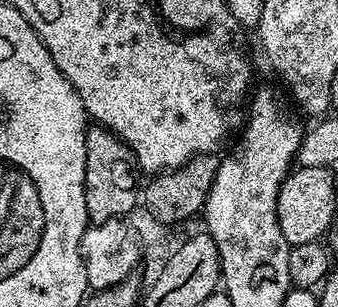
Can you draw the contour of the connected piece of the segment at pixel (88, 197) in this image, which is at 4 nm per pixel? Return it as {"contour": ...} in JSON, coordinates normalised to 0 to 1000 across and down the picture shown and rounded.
{"contour":[[[290,404],[260,407],[251,443],[251,664],[272,726],[364,710],[417,645],[417,593],[399,583],[405,531],[393,495],[346,440]]]}

